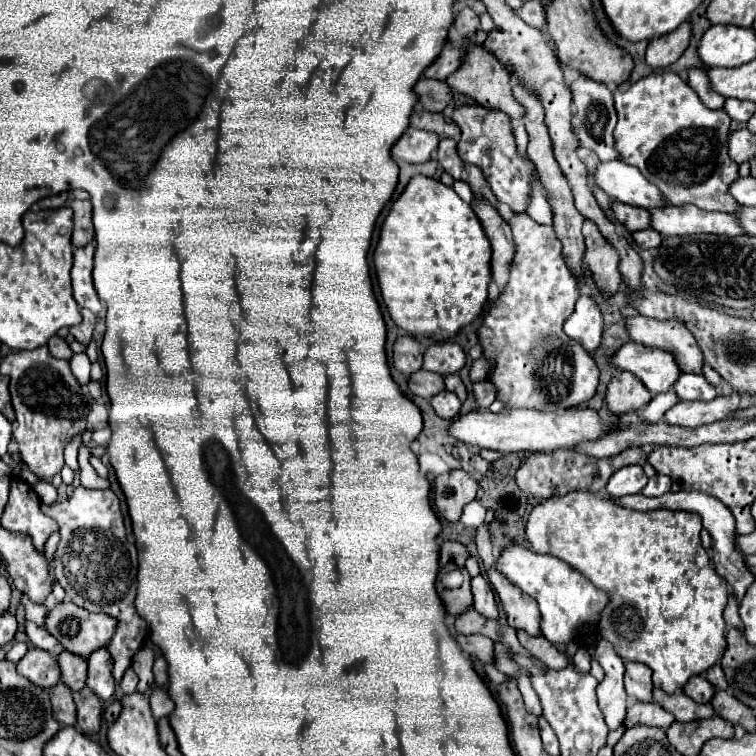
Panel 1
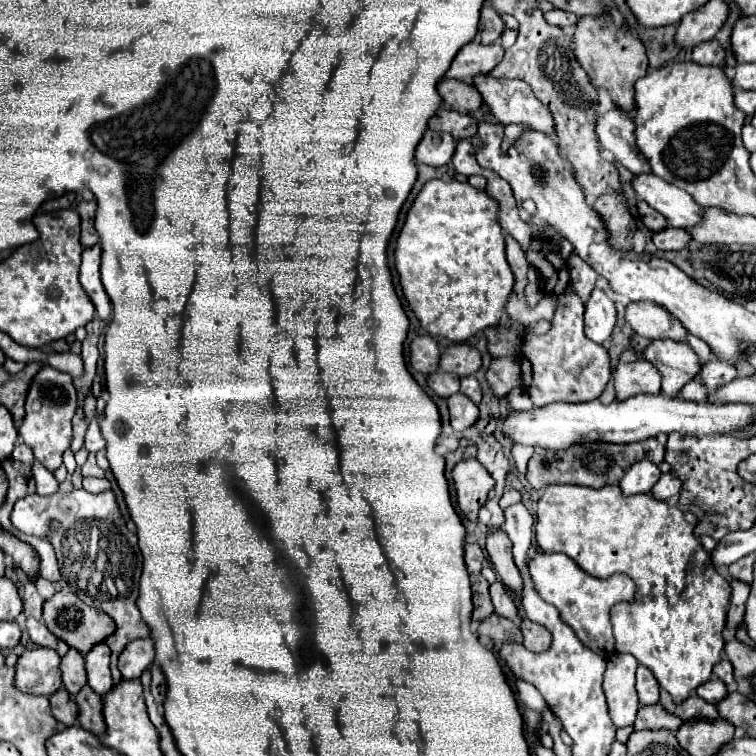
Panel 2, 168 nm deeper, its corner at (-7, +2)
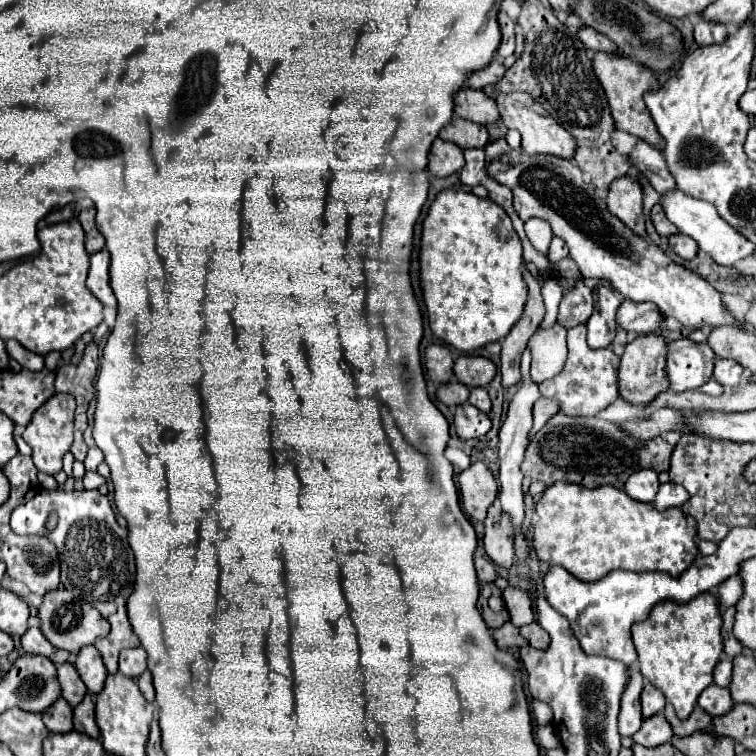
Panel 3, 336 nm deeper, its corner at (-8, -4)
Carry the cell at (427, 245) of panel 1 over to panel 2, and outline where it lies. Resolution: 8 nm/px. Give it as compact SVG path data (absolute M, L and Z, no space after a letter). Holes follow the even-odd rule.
M442 180L426 182L412 208L408 210L406 222L396 240L394 258L406 302L430 336L454 336L448 340L464 342L474 332L496 326L500 322L502 308L508 294L512 292L514 276L504 254L504 236L496 216L496 202L482 190L456 180L448 184Z

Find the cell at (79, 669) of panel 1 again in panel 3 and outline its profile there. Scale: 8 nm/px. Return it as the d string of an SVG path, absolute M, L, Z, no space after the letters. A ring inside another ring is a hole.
M65 662L57 668L57 678L59 678L59 684L61 684L61 696L71 704L71 706L77 706L85 694L87 694L87 686L83 686L75 666L71 662Z

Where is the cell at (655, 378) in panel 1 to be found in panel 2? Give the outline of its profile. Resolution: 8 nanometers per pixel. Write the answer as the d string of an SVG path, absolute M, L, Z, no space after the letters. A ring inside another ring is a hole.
M654 340L642 356L662 374L664 394L668 396L678 396L680 388L700 372L700 360L686 342Z

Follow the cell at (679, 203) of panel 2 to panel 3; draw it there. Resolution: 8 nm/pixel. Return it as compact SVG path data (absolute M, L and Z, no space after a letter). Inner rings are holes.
M673 190L669 194L663 196L663 202L661 202L667 218L679 228L681 234L687 234L691 236L699 248L703 252L707 252L717 264L723 264L723 266L733 266L735 262L747 258L747 256L753 256L755 252L755 244L749 242L737 228L729 226L719 214L717 210L709 204L709 202L703 202L703 200L697 200L697 198L689 198L687 194L683 194L681 190Z

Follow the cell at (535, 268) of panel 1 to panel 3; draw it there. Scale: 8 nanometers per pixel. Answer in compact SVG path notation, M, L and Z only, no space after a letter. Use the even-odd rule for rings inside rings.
M575 326L567 334L569 344L569 358L565 362L565 368L551 380L545 380L539 384L539 390L547 398L555 398L561 402L561 412L567 416L595 416L603 408L607 408L611 402L619 398L617 390L617 370L619 370L619 356L613 354L613 350L591 350L585 340L587 328Z

